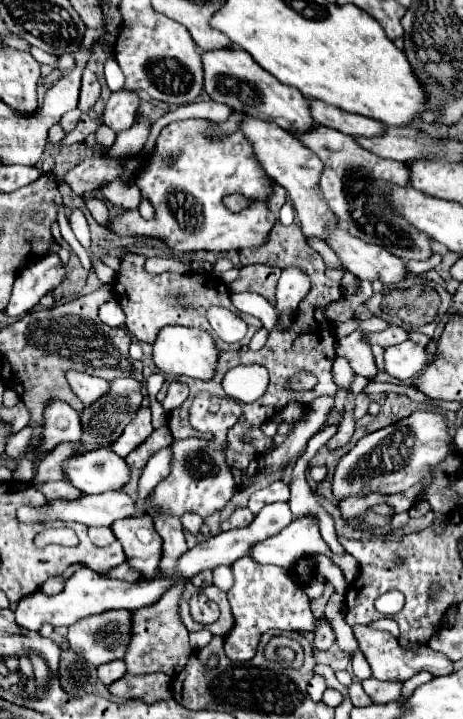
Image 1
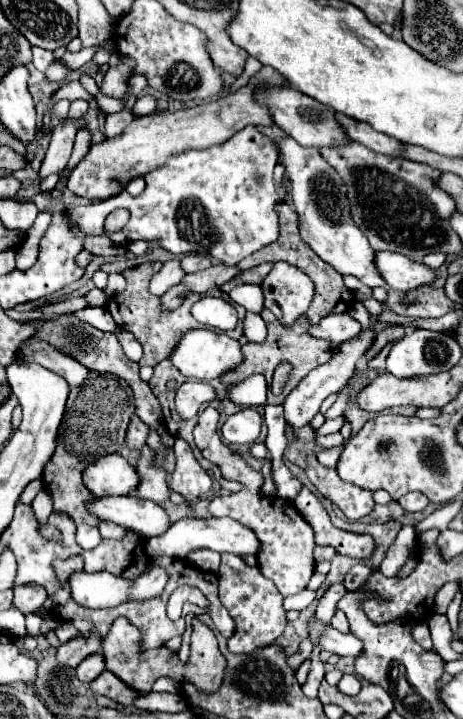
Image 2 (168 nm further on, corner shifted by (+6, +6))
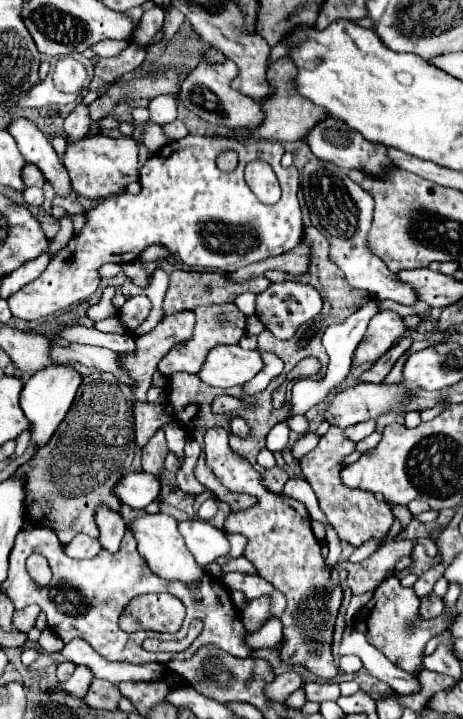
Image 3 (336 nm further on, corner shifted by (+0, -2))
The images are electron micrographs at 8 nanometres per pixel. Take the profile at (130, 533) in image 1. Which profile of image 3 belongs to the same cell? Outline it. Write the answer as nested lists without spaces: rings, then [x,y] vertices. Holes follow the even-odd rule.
[[[99,505],[95,511],[95,523],[99,527],[99,543],[107,551],[117,551],[127,529],[127,523],[123,521],[121,513],[111,511],[107,505]]]

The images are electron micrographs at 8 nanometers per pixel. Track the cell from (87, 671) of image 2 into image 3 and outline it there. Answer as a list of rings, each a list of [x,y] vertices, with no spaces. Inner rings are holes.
[[[79,665],[65,683],[59,683],[59,691],[65,691],[67,695],[73,695],[73,697],[85,697],[91,681],[93,681],[91,671],[87,667]]]

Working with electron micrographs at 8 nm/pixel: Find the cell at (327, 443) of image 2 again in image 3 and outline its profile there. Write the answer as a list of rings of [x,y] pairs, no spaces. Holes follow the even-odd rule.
[[[329,427],[329,431],[319,439],[319,445],[307,453],[299,463],[303,477],[309,481],[313,487],[319,507],[325,513],[327,523],[337,531],[339,539],[353,545],[361,547],[369,539],[383,539],[387,531],[393,525],[393,513],[389,511],[385,501],[377,501],[373,493],[361,491],[361,489],[351,489],[341,483],[339,471],[343,469],[343,459],[355,451],[355,443],[345,437],[343,429],[339,427]]]

